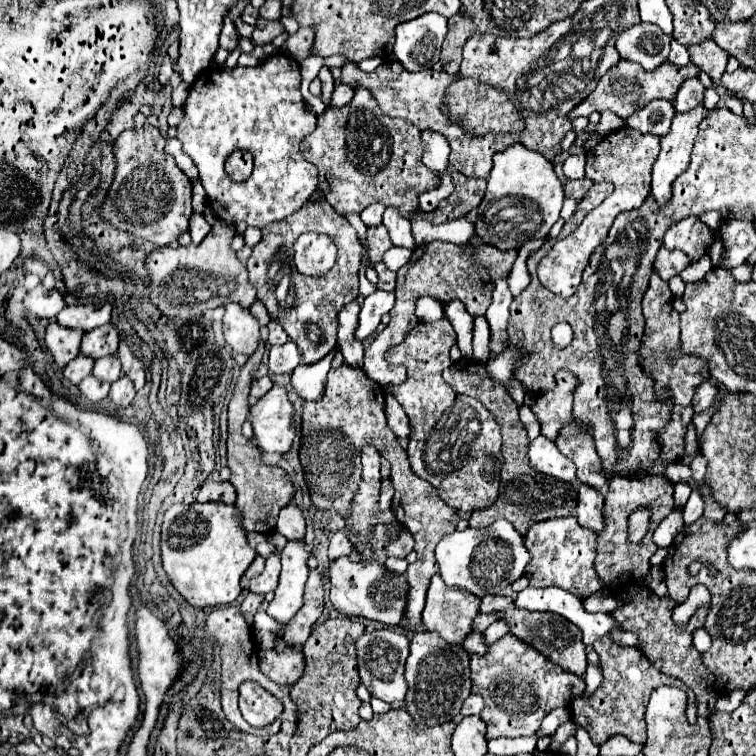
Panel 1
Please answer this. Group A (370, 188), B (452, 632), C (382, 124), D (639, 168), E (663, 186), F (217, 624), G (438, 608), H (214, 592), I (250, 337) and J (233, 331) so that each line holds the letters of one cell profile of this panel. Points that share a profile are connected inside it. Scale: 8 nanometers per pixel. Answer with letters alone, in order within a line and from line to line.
A C
B G
D
E
F
H
I J

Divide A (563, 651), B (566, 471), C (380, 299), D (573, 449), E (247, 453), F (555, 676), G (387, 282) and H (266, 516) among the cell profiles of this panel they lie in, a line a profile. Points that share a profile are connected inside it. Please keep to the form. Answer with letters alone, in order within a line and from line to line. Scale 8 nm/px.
A
B
C
D
E H
F
G

